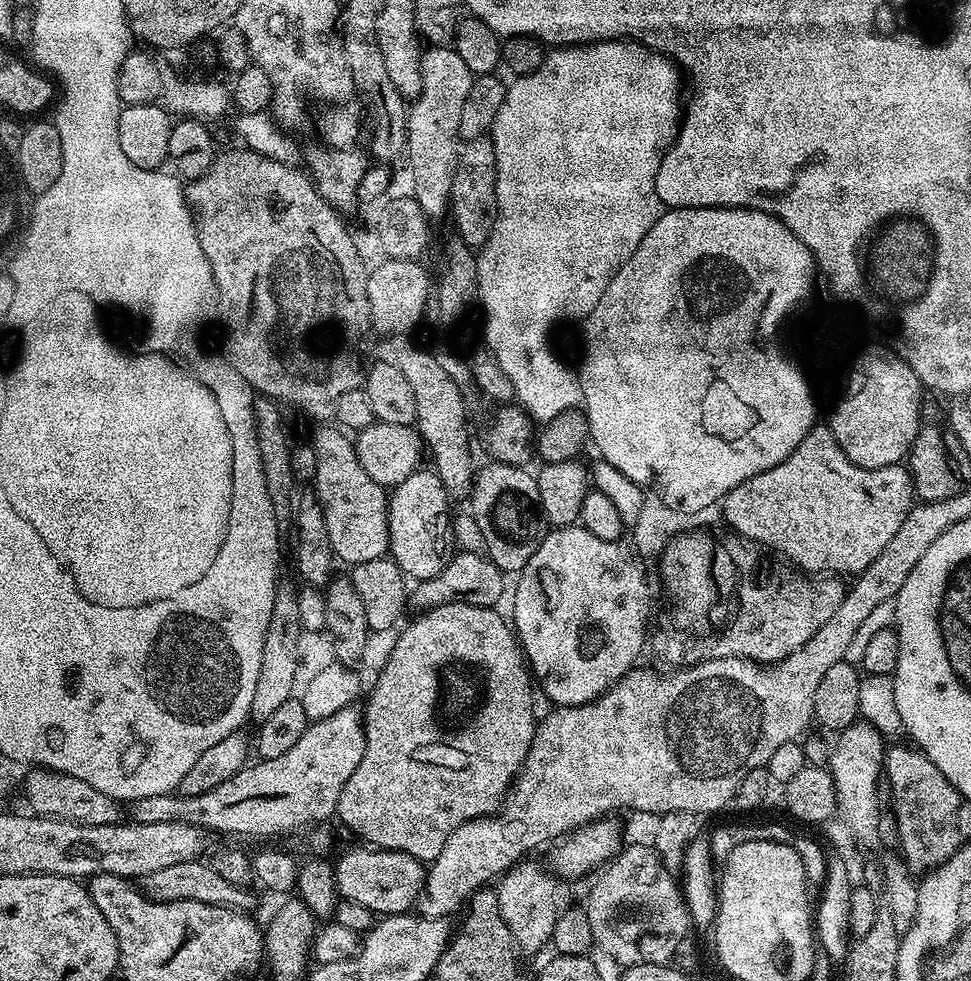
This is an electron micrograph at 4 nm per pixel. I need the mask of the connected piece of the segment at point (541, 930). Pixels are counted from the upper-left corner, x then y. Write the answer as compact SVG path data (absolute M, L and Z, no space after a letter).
M532 858L525 859L499 877L500 888L495 889L502 918L510 930L512 941L516 943L517 949L521 953L536 952L543 944L547 945L551 941L554 922L558 915L558 907L556 908L557 881L551 871L541 868L532 861Z

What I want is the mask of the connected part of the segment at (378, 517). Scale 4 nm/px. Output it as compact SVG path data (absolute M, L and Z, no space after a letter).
M320 426L316 437L310 445L317 456L317 474L314 481L316 497L320 499L322 514L326 518L326 534L330 534L332 555L347 566L355 566L362 562L374 562L374 558L385 558L388 550L388 497L389 493L366 470L362 470L362 462L358 462L356 445L347 431L336 426Z

